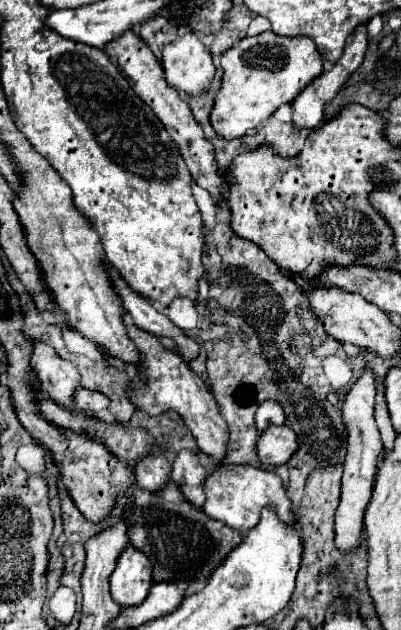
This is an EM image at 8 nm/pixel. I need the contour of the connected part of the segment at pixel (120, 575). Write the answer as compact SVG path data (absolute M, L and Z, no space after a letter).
M126 548L118 558L118 566L110 576L110 594L124 606L138 606L148 596L152 580L150 560L136 548Z

